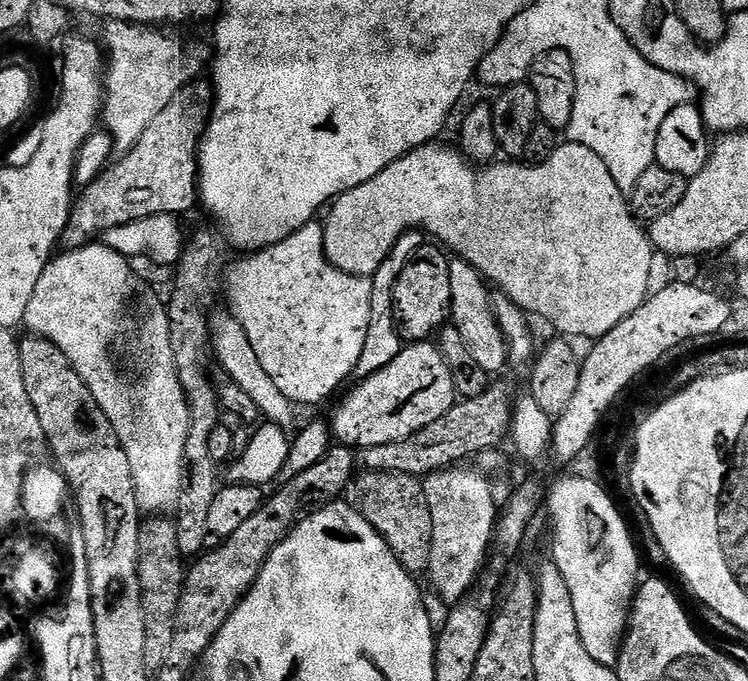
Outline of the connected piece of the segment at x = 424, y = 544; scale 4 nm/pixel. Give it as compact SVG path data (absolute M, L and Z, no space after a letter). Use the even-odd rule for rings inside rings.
M361 471L344 485L342 500L345 500L382 539L388 543L387 551L408 572L423 573L428 567L429 529L423 515L416 516L418 488L411 479L396 474Z

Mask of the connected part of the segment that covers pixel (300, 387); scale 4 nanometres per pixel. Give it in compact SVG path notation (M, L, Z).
M307 223L299 228L298 231L292 232L282 242L272 244L268 248L259 249L252 255L243 257L242 259L244 260L242 262L229 270L226 280L226 300L230 308L229 315L231 319L236 320L242 326L244 340L251 347L251 352L254 354L255 360L263 372L270 377L275 389L284 398L288 399L293 406L299 406L299 404L316 404L330 395L359 362L365 344L368 344L366 303L372 293L371 283L365 277L346 275L328 263L323 252L323 229L317 223L316 225L312 223Z

